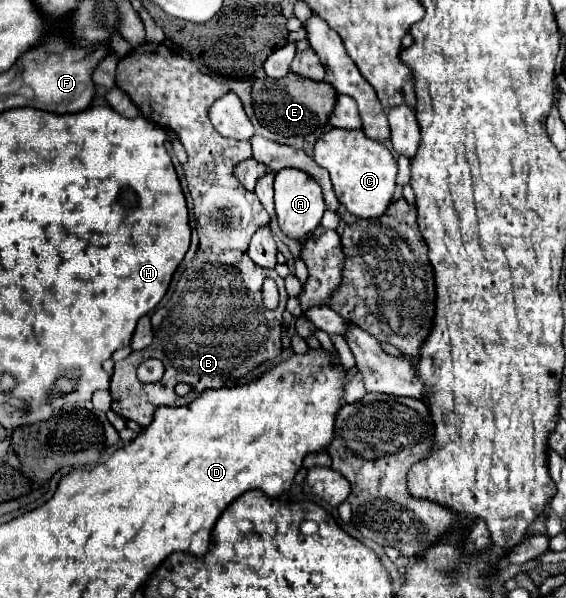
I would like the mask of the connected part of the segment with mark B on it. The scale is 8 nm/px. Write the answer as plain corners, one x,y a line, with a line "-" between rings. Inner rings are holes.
148,42
118,62
116,82
146,120
172,130
182,142
188,154
184,174
194,200
196,232
200,238
196,256
188,262
174,294
152,312
152,344
132,352
114,366
110,382
112,410
126,420
148,426
158,406
186,406
200,396
200,392
222,388
226,380
238,380
256,370
262,362
276,358
282,352
280,324
288,294
276,270
260,268
248,256
252,234
270,222
258,196
248,192
232,174
232,168
240,160
252,158
252,146
250,142
220,136
208,118
210,106
216,98
228,94
230,88
198,70
190,60
168,46
152,46
-
264,278
272,278
278,284
280,306
276,310
268,310
262,304
260,290
-
148,358
164,360
166,370
160,382
144,384
138,380
136,368
-
178,382
190,382
194,390
180,398
174,392

